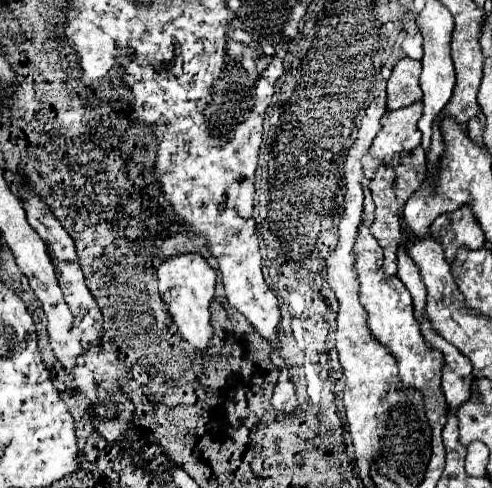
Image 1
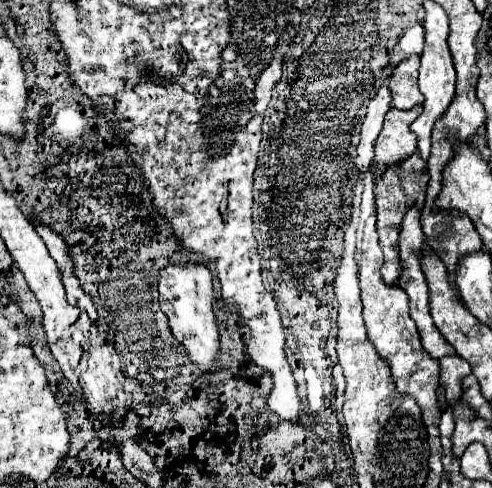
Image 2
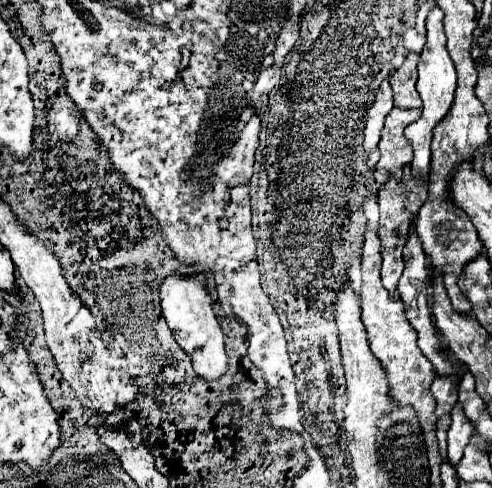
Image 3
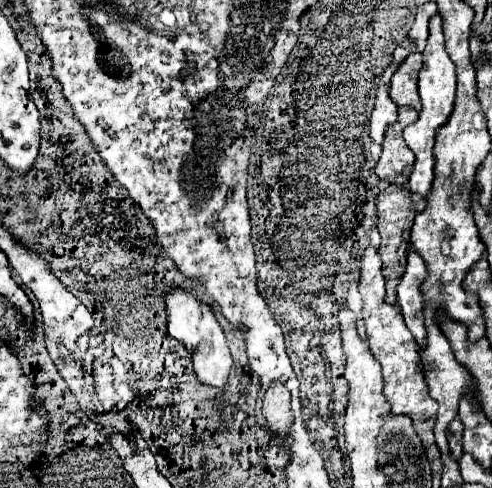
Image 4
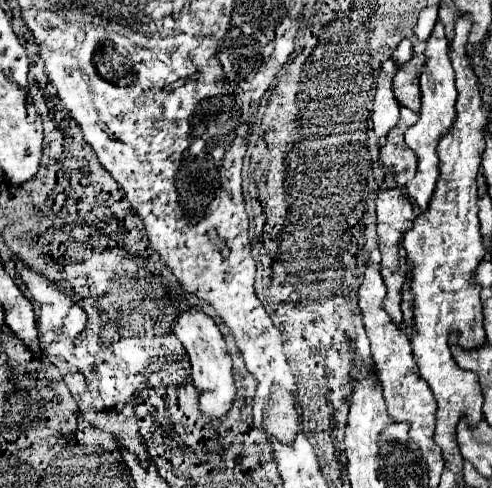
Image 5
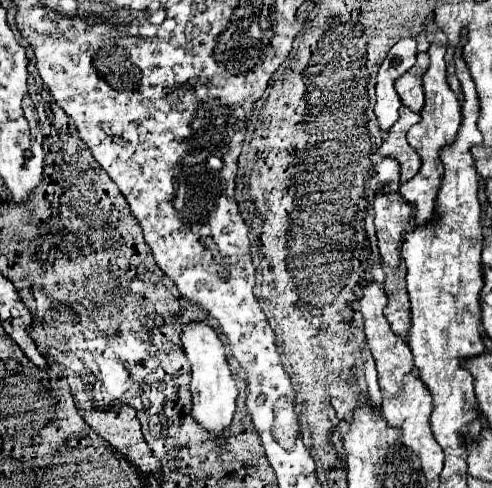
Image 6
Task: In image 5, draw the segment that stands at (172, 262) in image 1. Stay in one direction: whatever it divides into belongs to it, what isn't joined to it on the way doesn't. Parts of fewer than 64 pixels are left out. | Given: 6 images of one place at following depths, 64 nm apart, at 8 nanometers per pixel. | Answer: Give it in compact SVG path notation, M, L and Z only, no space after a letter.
M196 310L184 312L174 322L172 330L188 352L188 358L192 364L192 382L200 394L198 396L200 412L212 420L224 418L236 398L236 386L234 386L234 376L232 376L232 360L226 350L226 342L222 338L222 332L218 330L216 322L210 316L196 312Z

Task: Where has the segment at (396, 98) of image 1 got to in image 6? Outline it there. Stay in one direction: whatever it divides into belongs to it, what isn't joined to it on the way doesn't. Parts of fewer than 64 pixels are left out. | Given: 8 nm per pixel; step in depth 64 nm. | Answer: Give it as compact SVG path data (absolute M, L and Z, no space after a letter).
M422 52L422 54L418 54L418 62L396 80L396 92L402 100L402 104L414 112L420 112L424 108L422 76L424 76L424 70L428 70L428 64L430 64L428 52Z

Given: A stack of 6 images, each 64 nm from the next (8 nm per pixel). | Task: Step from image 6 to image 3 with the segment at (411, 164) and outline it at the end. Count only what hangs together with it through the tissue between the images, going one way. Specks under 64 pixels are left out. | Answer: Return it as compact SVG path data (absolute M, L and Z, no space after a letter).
M394 108L386 116L382 138L378 144L380 150L380 160L374 170L374 178L378 184L388 182L390 178L400 180L404 166L412 162L412 146L404 138L404 128L414 122L420 116L420 110L404 110L404 108Z

